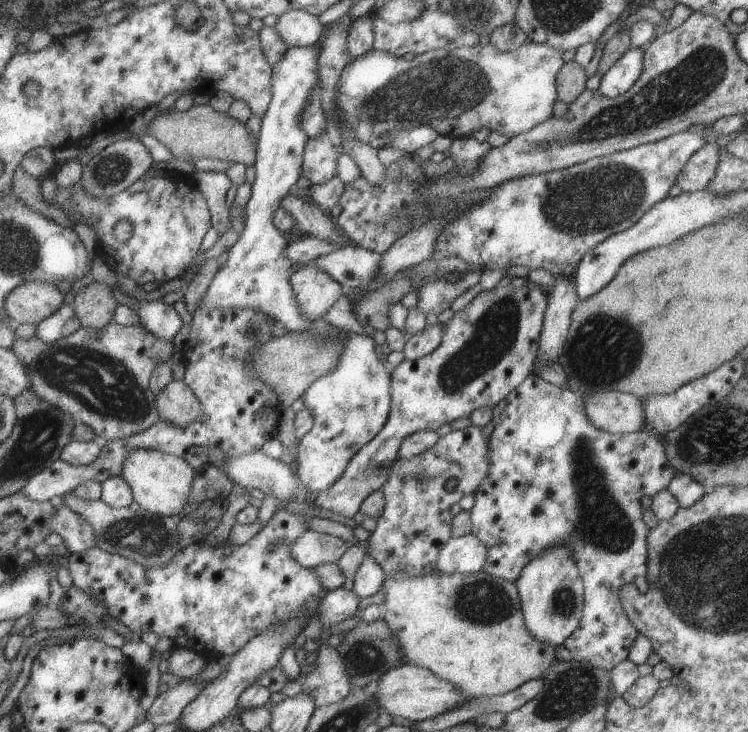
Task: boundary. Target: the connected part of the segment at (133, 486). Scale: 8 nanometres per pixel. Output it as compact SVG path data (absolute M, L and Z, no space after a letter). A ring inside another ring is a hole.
M135 448L123 460L120 477L129 485L132 500L149 512L159 516L175 516L187 504L191 482L199 472L195 471L183 458L165 454L158 450Z

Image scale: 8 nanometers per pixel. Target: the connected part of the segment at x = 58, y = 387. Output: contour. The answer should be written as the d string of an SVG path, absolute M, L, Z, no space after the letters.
M113 322L100 329L79 327L47 344L37 336L14 338L9 350L27 368L31 392L69 414L74 423L89 426L102 444L139 434L158 421L149 377L155 366L169 362L175 355L172 341L151 334L143 325L121 326Z

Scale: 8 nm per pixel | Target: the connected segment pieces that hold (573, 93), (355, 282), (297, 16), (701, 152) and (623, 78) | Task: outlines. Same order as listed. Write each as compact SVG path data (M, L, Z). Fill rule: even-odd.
M575 61L564 62L555 79L557 101L572 103L586 89L585 81L584 67Z
M346 245L335 252L315 258L319 270L325 270L335 282L341 285L343 292L355 288L365 290L371 276L379 270L381 255L364 248Z
M290 10L277 17L273 30L287 48L316 45L323 38L323 25L304 10Z
M705 143L689 156L689 160L683 164L674 184L682 193L705 189L711 178L715 176L717 156L719 156L719 147L715 143Z
M629 48L601 75L597 92L605 98L615 98L631 88L643 68L643 52Z

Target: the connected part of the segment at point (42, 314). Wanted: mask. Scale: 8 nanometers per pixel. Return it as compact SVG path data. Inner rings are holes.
M23 282L4 296L4 312L13 323L36 325L63 304L63 296L54 283Z

